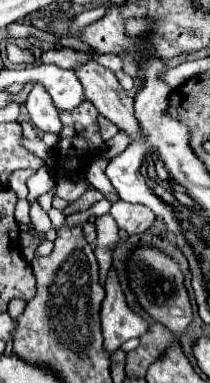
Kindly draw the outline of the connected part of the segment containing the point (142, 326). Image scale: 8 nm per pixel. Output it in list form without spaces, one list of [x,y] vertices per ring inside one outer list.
[[[111,266],[105,280],[105,300],[101,306],[101,322],[103,322],[103,336],[105,336],[105,350],[115,352],[123,342],[131,338],[139,338],[149,330],[149,324],[135,314],[127,302],[125,294],[119,286],[117,268]]]

